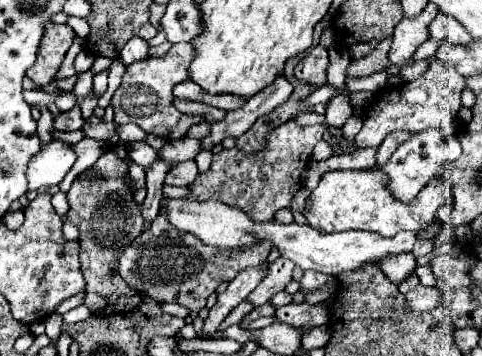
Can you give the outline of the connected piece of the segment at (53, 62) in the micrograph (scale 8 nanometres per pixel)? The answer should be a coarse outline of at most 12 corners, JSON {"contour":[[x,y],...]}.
{"contour":[[47,22],[37,62],[25,72],[37,88],[57,74],[75,32]]}

